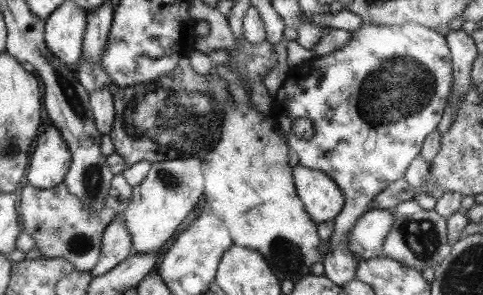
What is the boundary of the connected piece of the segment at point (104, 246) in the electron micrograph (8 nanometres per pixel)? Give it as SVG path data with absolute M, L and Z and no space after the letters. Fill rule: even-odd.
M120 216L111 220L103 230L97 263L88 272L92 277L113 269L133 253L129 230Z

